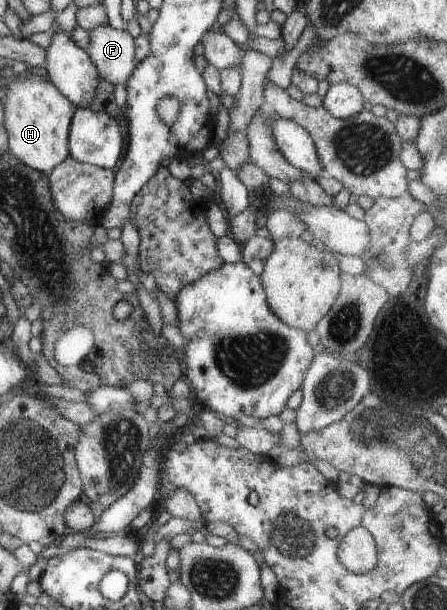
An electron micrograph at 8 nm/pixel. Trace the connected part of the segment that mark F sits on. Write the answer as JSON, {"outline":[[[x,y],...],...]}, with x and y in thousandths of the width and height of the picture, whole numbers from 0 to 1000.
{"outline":[[[226,41],[199,51],[199,72],[188,79],[230,131],[280,138],[311,105],[302,102],[298,61],[277,48]]]}

